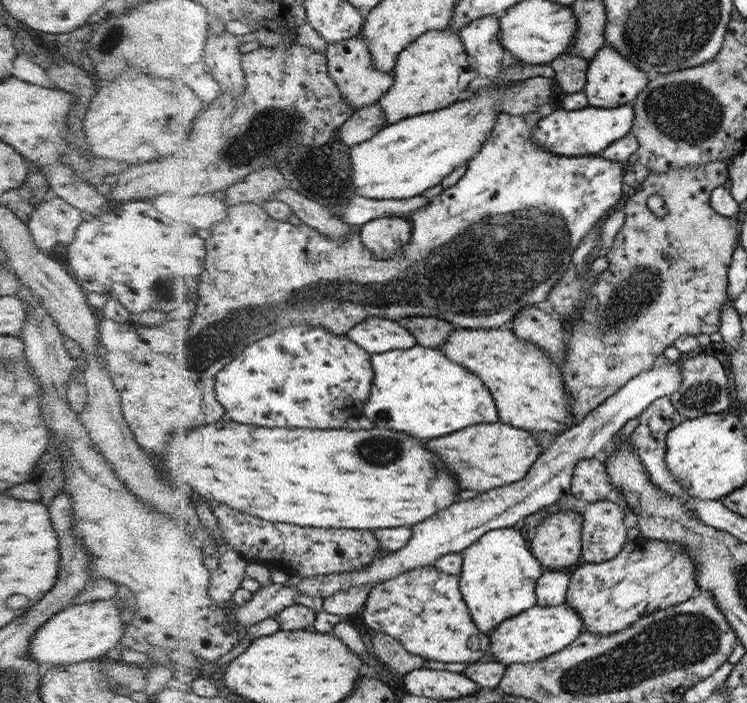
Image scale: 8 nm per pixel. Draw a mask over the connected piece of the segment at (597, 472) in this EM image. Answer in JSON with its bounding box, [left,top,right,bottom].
[570,458,614,503]

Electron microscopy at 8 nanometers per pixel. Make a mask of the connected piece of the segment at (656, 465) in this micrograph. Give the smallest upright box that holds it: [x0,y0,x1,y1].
[629,397,694,505]

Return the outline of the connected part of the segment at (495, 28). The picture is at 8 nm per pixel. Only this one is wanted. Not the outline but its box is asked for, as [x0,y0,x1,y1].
[459,15,505,79]

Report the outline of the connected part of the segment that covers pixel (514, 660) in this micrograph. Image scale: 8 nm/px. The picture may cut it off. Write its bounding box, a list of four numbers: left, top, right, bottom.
[489,603,584,666]

